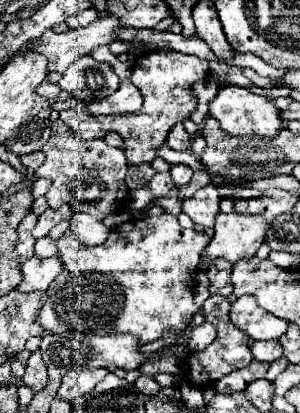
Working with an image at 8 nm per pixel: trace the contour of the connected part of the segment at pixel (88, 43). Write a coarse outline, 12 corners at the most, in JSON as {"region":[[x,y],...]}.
{"region":[[103,16],[83,30],[49,28],[29,50],[63,74],[79,56],[111,44],[121,22]]}

